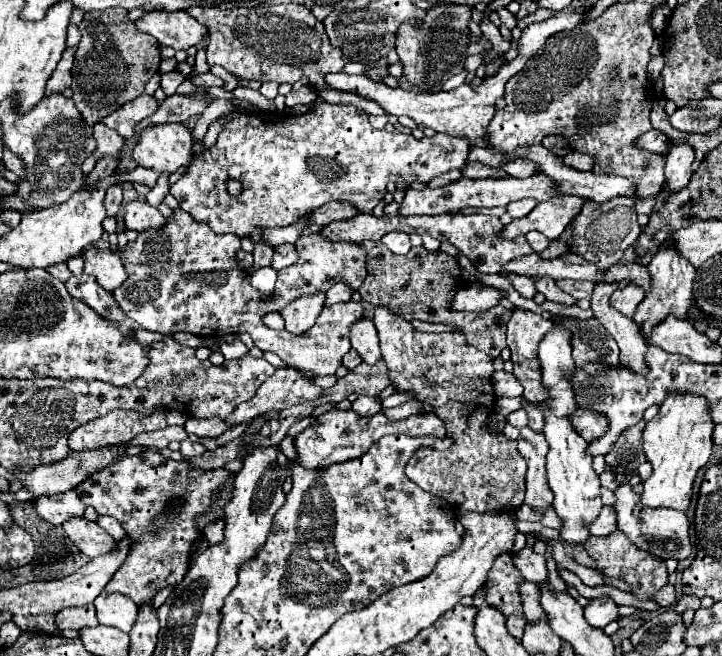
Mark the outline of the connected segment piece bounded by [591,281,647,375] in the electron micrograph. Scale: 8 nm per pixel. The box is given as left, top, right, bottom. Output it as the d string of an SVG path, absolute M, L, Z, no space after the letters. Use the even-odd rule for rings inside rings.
M597 281L593 295L591 295L591 311L595 319L613 335L621 349L621 363L629 367L631 371L645 375L647 365L645 365L645 343L643 337L639 335L639 329L631 319L625 319L619 311L615 311L609 303L611 293L617 289L617 283L605 283Z

